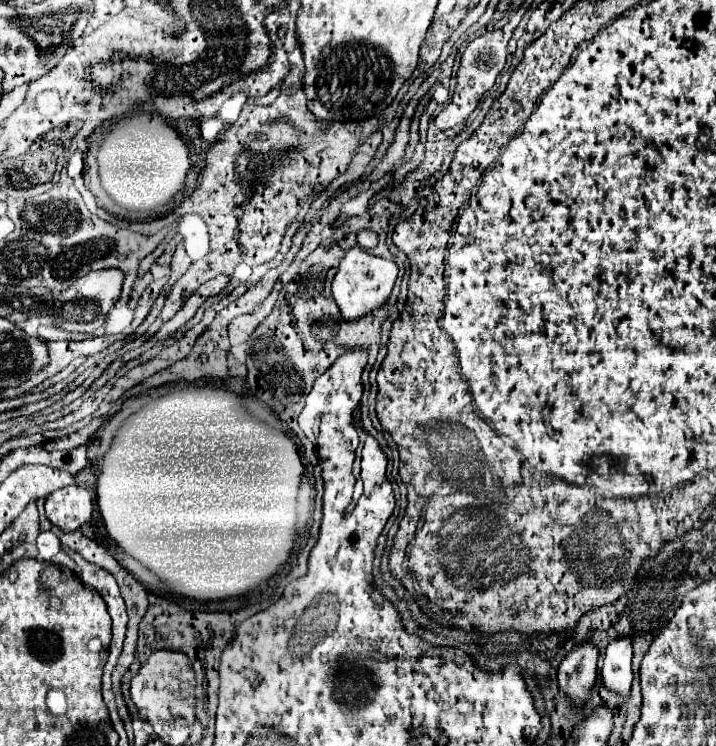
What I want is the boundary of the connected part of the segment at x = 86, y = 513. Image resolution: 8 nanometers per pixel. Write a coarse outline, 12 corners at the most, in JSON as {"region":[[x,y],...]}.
{"region":[[63,487],[45,499],[49,521],[75,531],[91,519],[93,493]]}

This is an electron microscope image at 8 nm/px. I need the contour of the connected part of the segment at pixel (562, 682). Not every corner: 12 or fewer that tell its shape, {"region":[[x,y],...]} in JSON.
{"region":[[577,643],[559,663],[559,689],[575,707],[597,681],[599,647]]}

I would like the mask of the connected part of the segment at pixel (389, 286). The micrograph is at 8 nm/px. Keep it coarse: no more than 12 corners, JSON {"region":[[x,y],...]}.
{"region":[[351,249],[333,277],[343,319],[381,309],[395,261]]}

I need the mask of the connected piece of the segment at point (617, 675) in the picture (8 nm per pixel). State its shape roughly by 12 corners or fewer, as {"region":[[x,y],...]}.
{"region":[[631,635],[611,641],[601,669],[603,683],[629,695],[633,681]]}

